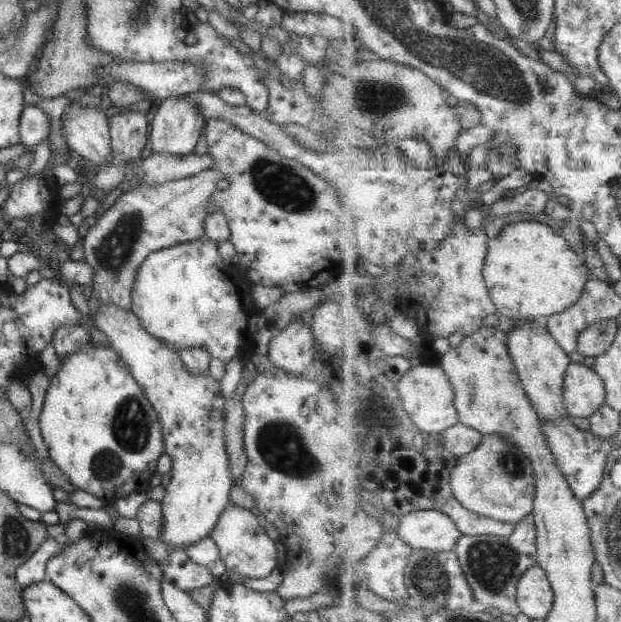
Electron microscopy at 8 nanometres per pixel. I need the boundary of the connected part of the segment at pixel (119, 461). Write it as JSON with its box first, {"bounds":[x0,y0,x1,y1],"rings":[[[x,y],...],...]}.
{"bounds":[38,342,165,507],"rings":[[[90,342],[86,346],[82,346],[80,351],[74,351],[74,353],[70,355],[64,355],[64,357],[60,357],[59,360],[61,362],[60,368],[57,373],[49,379],[49,385],[47,386],[38,417],[39,433],[46,445],[50,461],[62,471],[62,474],[70,481],[71,485],[96,498],[102,499],[105,507],[112,505],[118,498],[128,496],[128,494],[146,493],[149,490],[150,477],[155,473],[156,460],[165,452],[157,416],[154,414],[154,410],[152,410],[141,388],[134,382],[128,367],[122,363],[120,356],[112,349],[102,347],[102,345],[100,347],[94,347]]]}

